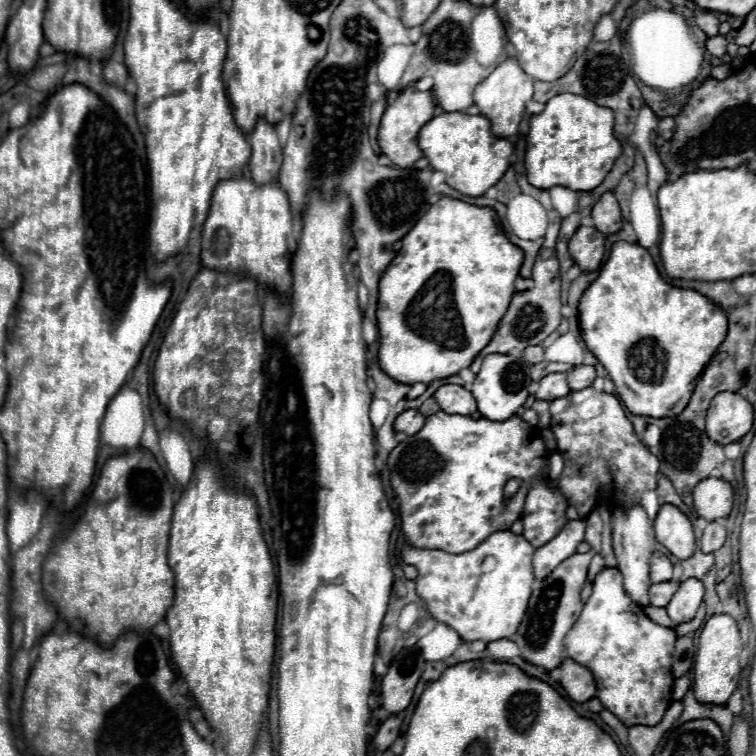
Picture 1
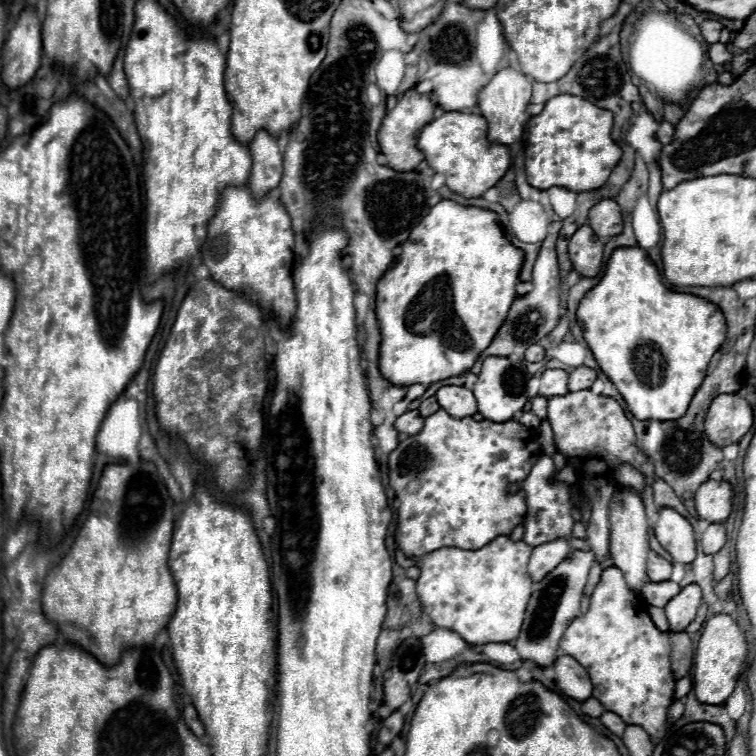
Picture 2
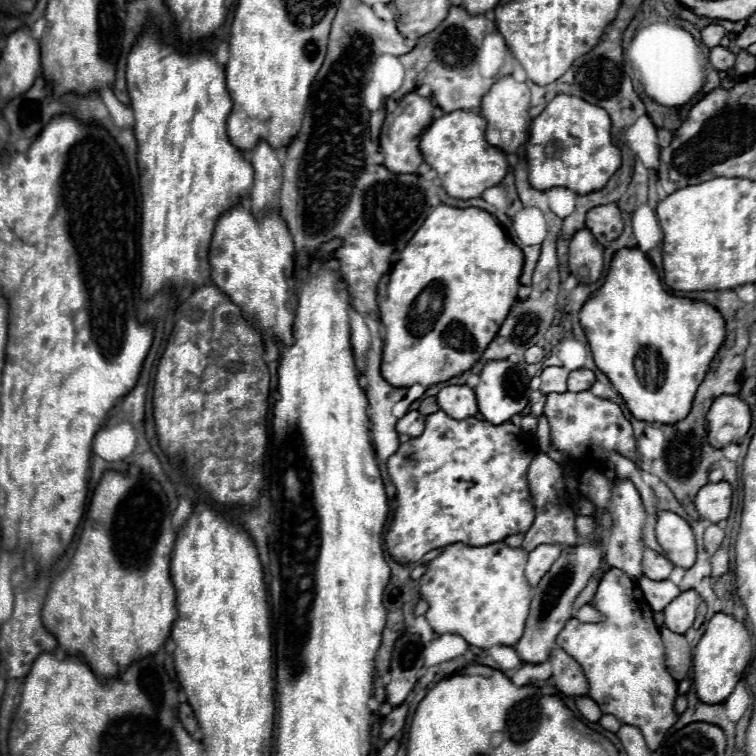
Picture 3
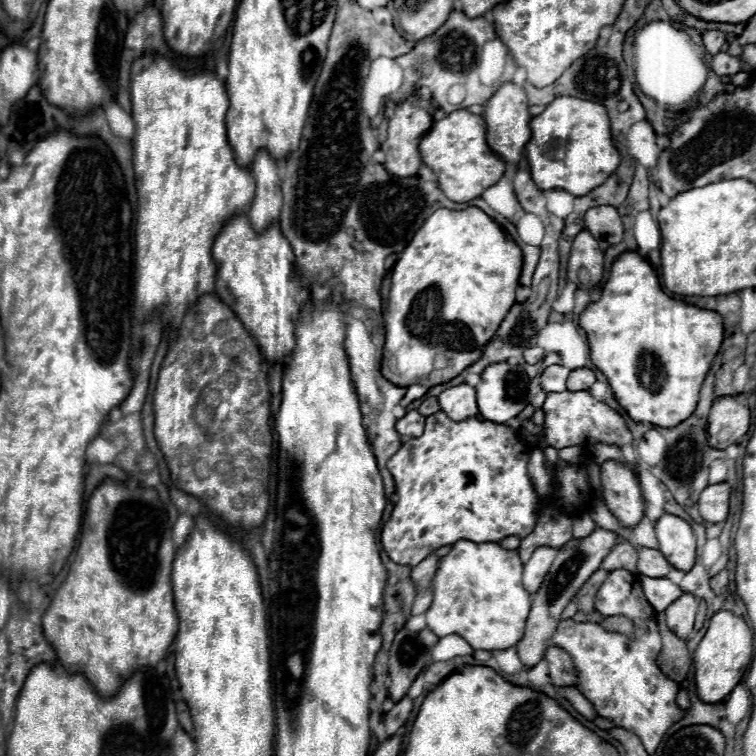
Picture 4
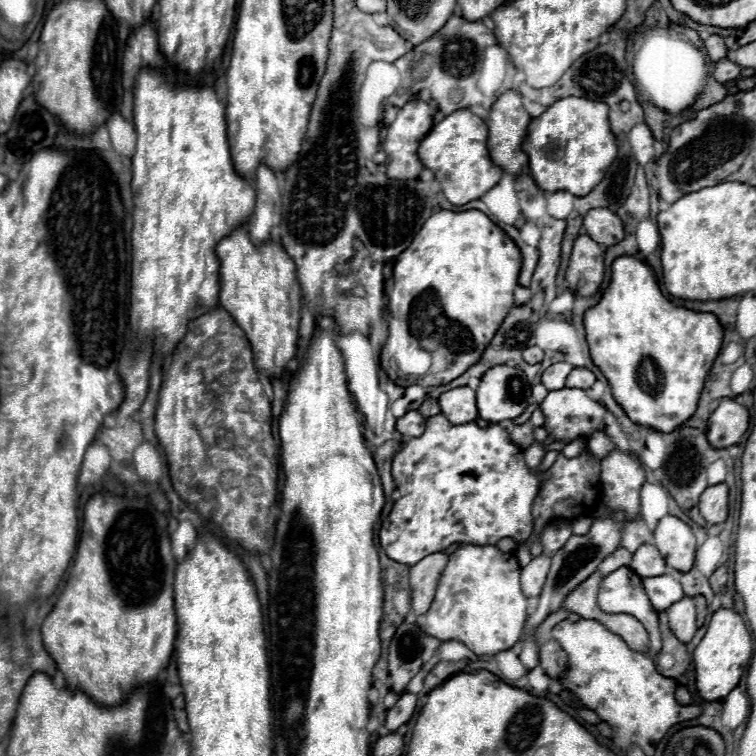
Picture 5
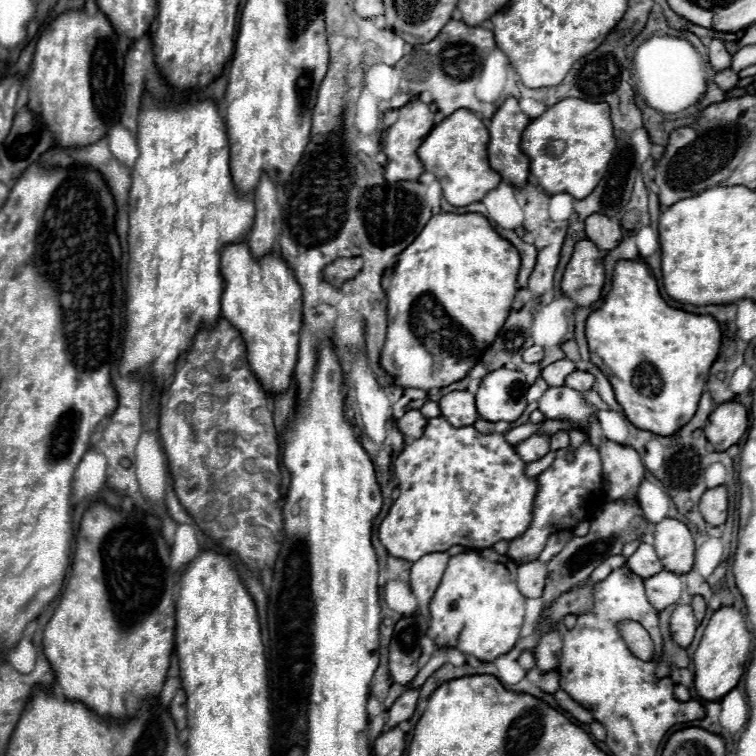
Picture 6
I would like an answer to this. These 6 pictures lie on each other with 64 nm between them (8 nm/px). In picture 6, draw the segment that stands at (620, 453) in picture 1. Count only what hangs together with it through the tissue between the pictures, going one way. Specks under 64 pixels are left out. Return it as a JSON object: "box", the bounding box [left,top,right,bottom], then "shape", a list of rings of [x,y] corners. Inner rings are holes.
{"box":[540,386,596,428],"shape":[[[568,386],[564,388],[548,388],[544,396],[540,398],[540,412],[544,412],[546,418],[550,420],[568,420],[576,426],[586,428],[588,418],[596,414],[592,406],[588,406],[582,398],[584,394],[578,390],[572,390]]]}

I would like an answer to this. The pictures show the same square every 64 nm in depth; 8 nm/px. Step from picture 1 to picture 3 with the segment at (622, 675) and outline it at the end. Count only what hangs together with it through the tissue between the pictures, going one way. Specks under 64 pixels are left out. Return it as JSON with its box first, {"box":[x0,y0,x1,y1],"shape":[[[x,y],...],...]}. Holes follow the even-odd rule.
{"box":[556,568,702,752],"shape":[[[610,568],[602,576],[592,598],[592,606],[604,614],[606,620],[600,624],[568,620],[556,638],[556,644],[582,666],[588,680],[588,698],[600,706],[602,714],[612,714],[620,724],[640,728],[648,750],[654,752],[666,730],[678,720],[678,714],[674,712],[678,682],[664,666],[664,644],[660,630],[656,628],[652,608],[644,602],[640,589],[638,594],[636,582],[618,568]],[[694,590],[682,592],[664,608],[664,624],[676,634],[686,634],[692,628],[700,602],[702,598]]]}

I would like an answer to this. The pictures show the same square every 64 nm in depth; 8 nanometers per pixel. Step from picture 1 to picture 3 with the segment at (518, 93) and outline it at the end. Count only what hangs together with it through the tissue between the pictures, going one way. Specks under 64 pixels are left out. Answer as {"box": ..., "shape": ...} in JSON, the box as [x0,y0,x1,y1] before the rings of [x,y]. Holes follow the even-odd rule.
{"box":[482,76,530,154],"shape":[[[512,76],[498,78],[490,92],[482,98],[482,116],[488,122],[486,140],[500,148],[506,154],[514,154],[522,144],[528,142],[528,126],[530,126],[530,90],[526,82],[516,82]]]}

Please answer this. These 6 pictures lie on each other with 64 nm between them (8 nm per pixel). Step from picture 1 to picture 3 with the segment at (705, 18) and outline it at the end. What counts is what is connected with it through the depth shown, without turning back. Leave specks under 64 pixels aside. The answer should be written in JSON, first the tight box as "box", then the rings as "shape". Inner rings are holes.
{"box":[702,26,724,48],"shape":[[[706,26],[702,30],[702,44],[708,48],[716,48],[720,44],[720,40],[724,38],[724,28],[722,26]]]}

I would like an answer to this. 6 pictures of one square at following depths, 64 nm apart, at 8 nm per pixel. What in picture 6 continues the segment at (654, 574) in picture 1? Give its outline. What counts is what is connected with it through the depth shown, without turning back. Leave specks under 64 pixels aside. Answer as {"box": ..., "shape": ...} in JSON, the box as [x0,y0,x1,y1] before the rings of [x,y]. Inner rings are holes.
{"box":[626,542,664,578],"shape":[[[642,542],[638,546],[638,550],[626,560],[626,564],[640,578],[648,578],[648,576],[654,576],[656,572],[664,570],[662,564],[660,564],[660,560],[658,560],[658,556],[656,556],[656,552],[654,552],[654,546],[646,544],[646,542]]]}

